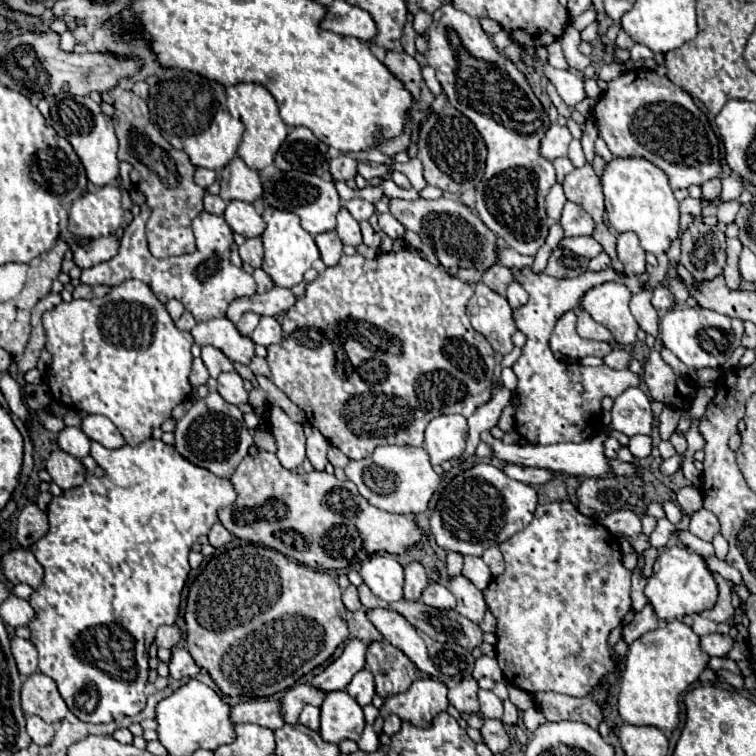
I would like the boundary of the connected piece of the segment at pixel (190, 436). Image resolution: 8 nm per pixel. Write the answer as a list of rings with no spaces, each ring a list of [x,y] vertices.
[[[212,390],[206,398],[192,404],[192,408],[182,416],[176,424],[176,450],[192,460],[196,466],[204,466],[218,476],[232,476],[236,466],[248,456],[248,448],[252,446],[252,434],[244,422],[242,410],[230,402],[226,402],[216,390]]]

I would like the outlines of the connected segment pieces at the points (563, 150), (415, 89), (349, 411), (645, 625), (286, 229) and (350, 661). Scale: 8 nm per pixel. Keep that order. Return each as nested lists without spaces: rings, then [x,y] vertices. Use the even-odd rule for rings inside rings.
[[[552,124],[542,140],[542,156],[548,160],[554,160],[558,156],[566,156],[570,140],[572,140],[572,134],[570,134],[568,126]]]
[[[386,50],[384,64],[388,66],[388,70],[396,78],[400,78],[404,82],[404,86],[412,92],[414,100],[418,100],[418,96],[420,96],[420,84],[422,84],[422,74],[420,74],[420,64],[416,62],[416,58],[406,54],[406,52]]]
[[[402,250],[398,254],[378,254],[376,258],[368,260],[360,254],[354,256],[342,256],[340,262],[332,268],[326,268],[318,278],[314,278],[308,288],[304,298],[298,298],[296,304],[286,312],[282,320],[282,342],[278,346],[268,346],[268,364],[272,370],[272,382],[300,408],[306,412],[308,422],[326,436],[332,446],[340,448],[350,460],[360,460],[366,458],[374,452],[378,446],[388,446],[388,444],[410,444],[410,446],[422,446],[424,442],[424,428],[426,424],[442,414],[462,414],[470,416],[480,404],[488,402],[492,398],[492,376],[494,376],[494,350],[488,344],[488,340],[478,334],[470,318],[466,314],[466,304],[472,296],[470,284],[458,280],[456,276],[450,276],[444,268],[434,266],[426,260],[422,260],[416,250]],[[312,330],[318,330],[322,334],[320,344],[312,344]]]
[[[646,604],[646,606],[634,616],[634,620],[624,628],[622,636],[624,636],[624,640],[626,640],[628,644],[632,644],[636,638],[640,638],[642,634],[646,634],[648,630],[656,630],[658,626],[660,626],[660,620],[658,620],[656,612],[652,610],[650,604]]]
[[[266,208],[262,214],[264,222],[266,222],[266,230],[262,234],[262,242],[264,242],[264,264],[262,268],[270,274],[270,278],[274,280],[276,286],[284,286],[284,288],[292,288],[298,282],[302,282],[304,272],[312,268],[312,264],[320,258],[320,250],[314,242],[314,236],[308,234],[306,230],[302,230],[300,226],[300,216],[296,216],[294,212],[286,212],[286,210],[278,210],[278,208]]]
[[[360,638],[350,640],[346,644],[342,656],[336,658],[326,670],[322,670],[310,682],[324,692],[344,690],[348,686],[348,682],[352,680],[352,676],[366,666],[366,650],[368,650],[368,644],[364,640],[360,640]]]

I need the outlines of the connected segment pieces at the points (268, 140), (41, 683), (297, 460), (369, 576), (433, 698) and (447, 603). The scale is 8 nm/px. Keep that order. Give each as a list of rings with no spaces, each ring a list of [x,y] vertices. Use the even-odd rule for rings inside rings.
[[[240,82],[236,86],[226,88],[226,100],[228,100],[228,112],[244,124],[244,136],[242,136],[242,144],[238,148],[238,156],[252,170],[262,170],[262,168],[270,166],[276,150],[286,140],[286,124],[282,122],[282,118],[278,114],[278,104],[276,104],[274,96],[260,84]]]
[[[34,672],[23,682],[20,700],[26,716],[36,714],[48,724],[60,722],[68,712],[68,706],[60,696],[56,682],[42,672]]]
[[[278,406],[270,408],[268,426],[276,436],[276,444],[278,444],[276,456],[284,464],[284,468],[294,470],[296,466],[300,466],[306,458],[306,436],[302,426],[292,422]]]
[[[374,554],[362,562],[360,574],[368,588],[384,602],[398,602],[402,598],[404,568],[390,554]]]
[[[418,678],[412,686],[396,696],[390,696],[380,708],[382,716],[396,714],[416,726],[428,726],[430,720],[448,708],[448,688],[434,678]]]
[[[438,582],[428,584],[428,588],[424,590],[424,596],[422,596],[422,602],[426,606],[440,608],[440,610],[454,610],[456,608],[456,600],[454,600],[452,592],[444,584],[438,584]]]

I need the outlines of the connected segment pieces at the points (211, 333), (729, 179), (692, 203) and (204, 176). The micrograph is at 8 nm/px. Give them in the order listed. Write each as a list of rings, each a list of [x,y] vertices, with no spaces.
[[[212,318],[208,322],[198,322],[192,328],[192,336],[200,346],[212,344],[220,348],[232,362],[250,364],[254,358],[254,342],[236,330],[236,324],[228,318]]]
[[[732,174],[732,176],[724,176],[722,178],[722,200],[726,200],[726,202],[730,202],[730,200],[738,200],[740,198],[740,194],[746,190],[746,184],[736,176],[736,174]]]
[[[686,198],[680,202],[680,212],[686,212],[686,214],[702,214],[704,206],[702,206],[702,200],[694,200],[694,198]]]
[[[198,168],[198,170],[196,170],[194,180],[196,180],[196,184],[198,184],[198,186],[208,188],[208,186],[216,180],[216,172],[214,172],[214,170],[208,170],[208,168]]]

